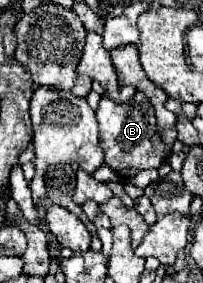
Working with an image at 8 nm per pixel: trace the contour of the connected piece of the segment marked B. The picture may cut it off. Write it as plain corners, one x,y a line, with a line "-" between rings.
136,92
132,100
124,104
118,104
108,94
104,94
98,104
96,118
100,124
100,146
106,156
104,162
120,178
132,178
140,170
158,168
166,160
168,148
164,146
162,136
156,130
156,118
154,118
152,104
148,102
148,98
142,92

